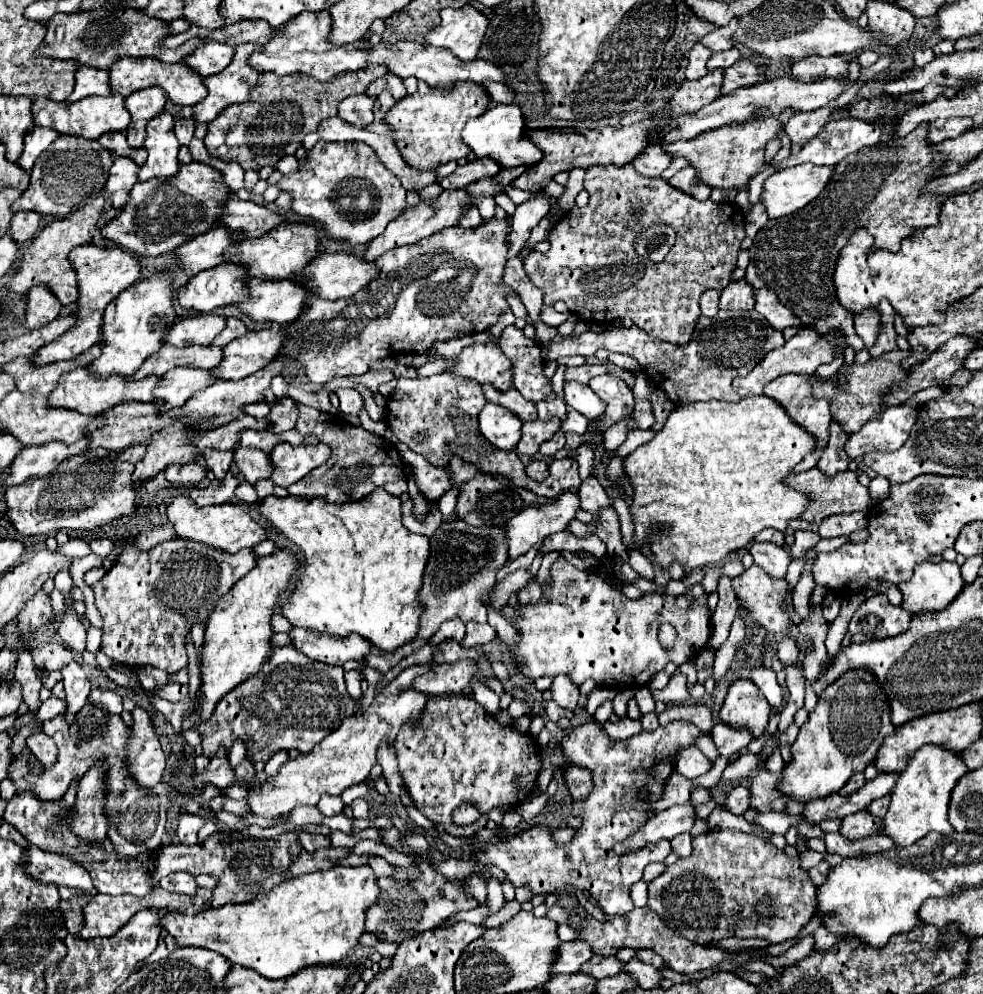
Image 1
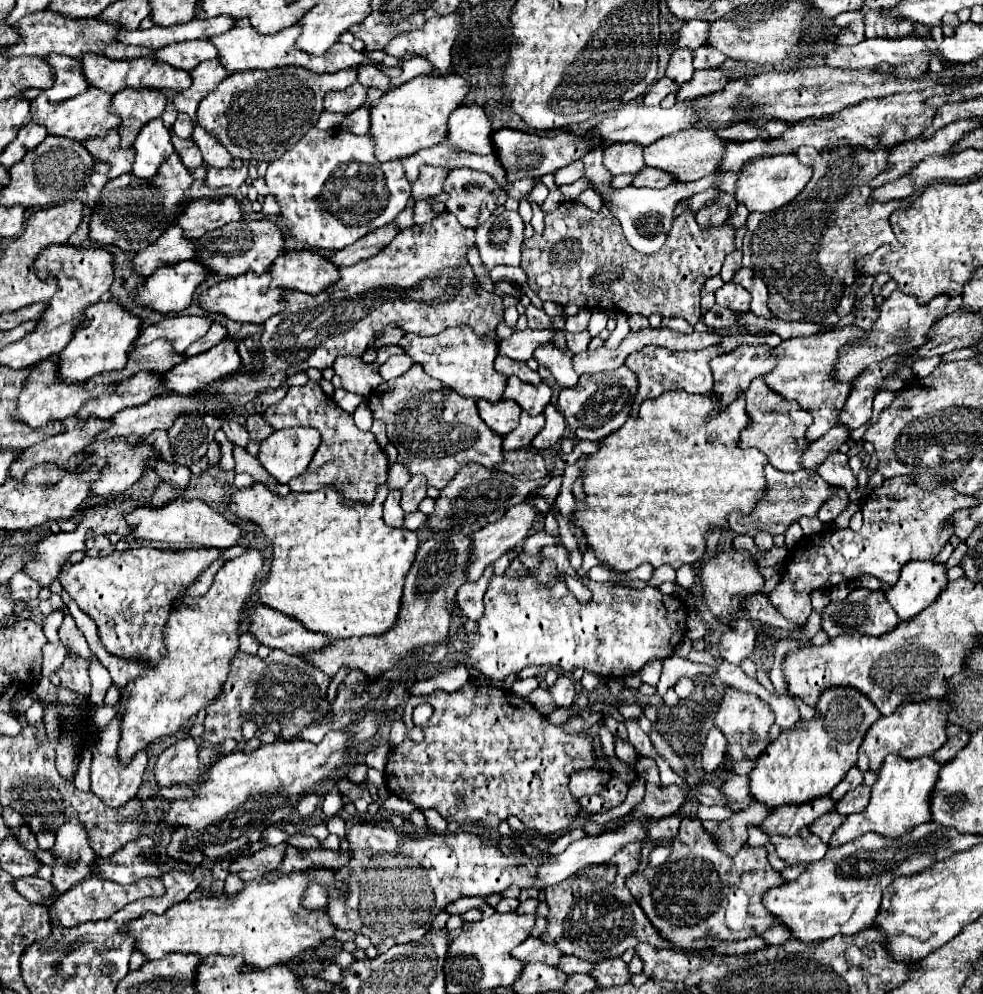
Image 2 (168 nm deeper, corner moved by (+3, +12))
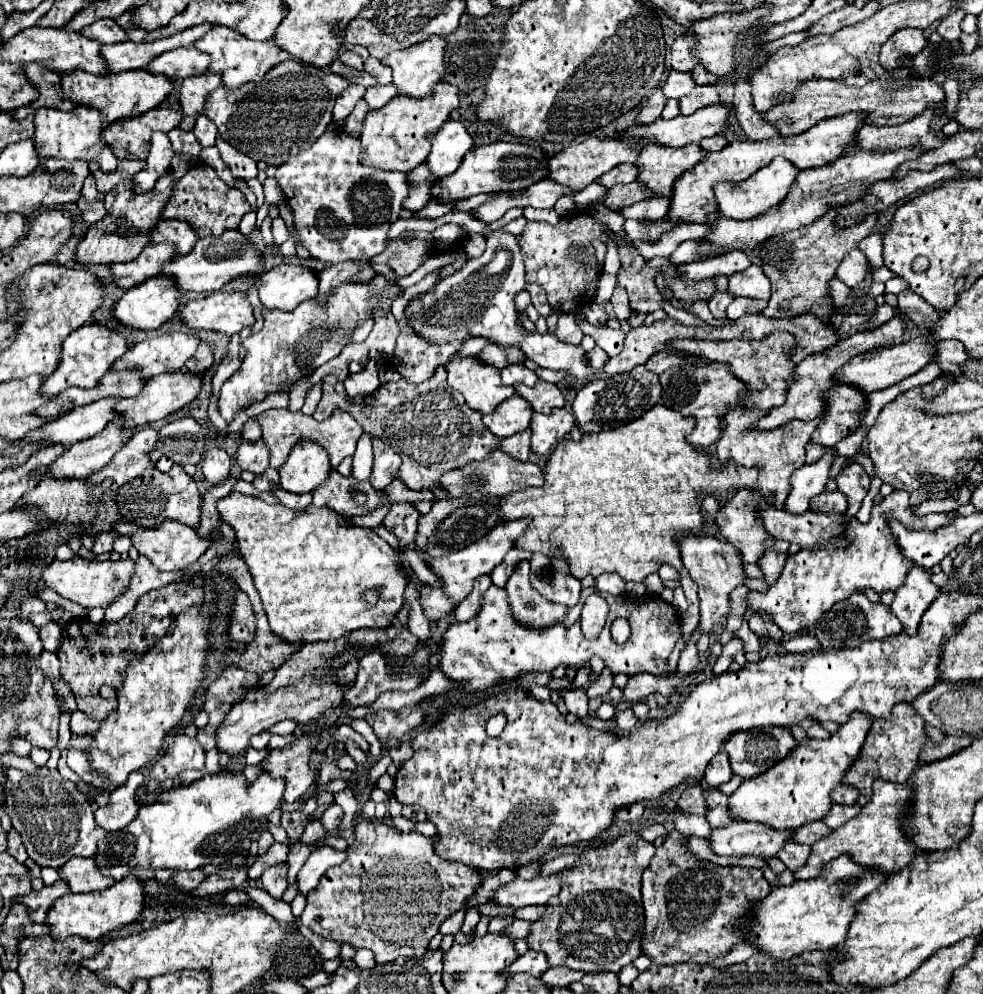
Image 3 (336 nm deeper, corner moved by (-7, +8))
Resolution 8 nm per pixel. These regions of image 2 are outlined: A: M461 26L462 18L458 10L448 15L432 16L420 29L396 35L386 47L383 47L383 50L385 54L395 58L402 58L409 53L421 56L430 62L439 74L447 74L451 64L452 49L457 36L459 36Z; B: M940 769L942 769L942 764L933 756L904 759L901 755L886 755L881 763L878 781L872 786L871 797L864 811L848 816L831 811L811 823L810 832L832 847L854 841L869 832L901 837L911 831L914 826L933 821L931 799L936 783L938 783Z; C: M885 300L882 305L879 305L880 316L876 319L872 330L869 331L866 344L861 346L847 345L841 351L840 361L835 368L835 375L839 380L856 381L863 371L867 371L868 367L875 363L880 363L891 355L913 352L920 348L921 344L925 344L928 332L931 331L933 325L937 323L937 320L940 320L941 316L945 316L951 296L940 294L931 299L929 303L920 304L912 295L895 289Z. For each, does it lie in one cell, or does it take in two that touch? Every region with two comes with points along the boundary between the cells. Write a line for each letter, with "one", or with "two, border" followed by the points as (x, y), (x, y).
A: one
B: two, border (846, 816), (831, 835), (828, 843)
C: one

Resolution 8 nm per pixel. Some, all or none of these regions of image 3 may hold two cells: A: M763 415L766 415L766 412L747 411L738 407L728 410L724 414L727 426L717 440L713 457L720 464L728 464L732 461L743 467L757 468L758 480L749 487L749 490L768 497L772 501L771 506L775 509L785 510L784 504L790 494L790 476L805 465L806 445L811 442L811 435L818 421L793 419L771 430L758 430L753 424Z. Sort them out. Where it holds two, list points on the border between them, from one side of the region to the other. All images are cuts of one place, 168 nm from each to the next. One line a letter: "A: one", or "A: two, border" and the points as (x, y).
A: one

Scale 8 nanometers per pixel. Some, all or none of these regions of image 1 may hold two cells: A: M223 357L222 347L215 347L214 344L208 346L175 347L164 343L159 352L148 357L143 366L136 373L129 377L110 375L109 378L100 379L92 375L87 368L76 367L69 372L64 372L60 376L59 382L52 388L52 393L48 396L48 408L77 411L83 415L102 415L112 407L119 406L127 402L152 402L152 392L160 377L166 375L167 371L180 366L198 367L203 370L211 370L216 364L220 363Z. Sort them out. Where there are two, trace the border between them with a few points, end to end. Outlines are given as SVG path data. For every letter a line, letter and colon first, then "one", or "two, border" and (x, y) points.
A: two, border (125, 378), (128, 380), (139, 380), (150, 374), (156, 375), (159, 378)

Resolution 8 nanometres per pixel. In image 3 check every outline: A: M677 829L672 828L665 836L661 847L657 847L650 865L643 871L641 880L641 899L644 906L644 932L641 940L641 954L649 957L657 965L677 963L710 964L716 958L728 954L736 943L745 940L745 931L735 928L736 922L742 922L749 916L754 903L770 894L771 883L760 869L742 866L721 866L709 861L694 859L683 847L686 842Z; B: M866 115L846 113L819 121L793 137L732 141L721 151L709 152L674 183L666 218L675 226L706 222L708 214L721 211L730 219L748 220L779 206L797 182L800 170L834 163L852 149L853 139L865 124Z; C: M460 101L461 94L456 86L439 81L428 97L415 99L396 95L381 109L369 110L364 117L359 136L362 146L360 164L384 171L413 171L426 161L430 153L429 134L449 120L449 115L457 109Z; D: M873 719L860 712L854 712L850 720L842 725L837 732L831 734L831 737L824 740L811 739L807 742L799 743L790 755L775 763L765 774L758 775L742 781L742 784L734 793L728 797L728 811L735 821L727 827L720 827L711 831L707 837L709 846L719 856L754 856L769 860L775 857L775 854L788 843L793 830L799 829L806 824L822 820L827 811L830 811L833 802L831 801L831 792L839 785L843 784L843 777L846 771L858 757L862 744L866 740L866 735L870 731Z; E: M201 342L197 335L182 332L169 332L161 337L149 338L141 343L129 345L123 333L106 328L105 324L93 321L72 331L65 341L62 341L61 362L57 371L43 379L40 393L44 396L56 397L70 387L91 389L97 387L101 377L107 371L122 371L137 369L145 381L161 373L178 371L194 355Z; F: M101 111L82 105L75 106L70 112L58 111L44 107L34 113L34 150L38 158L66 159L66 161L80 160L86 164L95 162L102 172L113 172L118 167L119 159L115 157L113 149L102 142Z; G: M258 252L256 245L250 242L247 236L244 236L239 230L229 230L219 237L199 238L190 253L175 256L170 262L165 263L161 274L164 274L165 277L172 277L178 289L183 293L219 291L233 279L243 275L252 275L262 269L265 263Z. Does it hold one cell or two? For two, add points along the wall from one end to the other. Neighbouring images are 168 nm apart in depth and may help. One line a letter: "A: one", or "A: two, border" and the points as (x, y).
A: one
B: two, border (799, 170), (789, 160), (780, 155), (742, 181), (719, 182), (713, 188), (717, 210)
C: one
D: two, border (735, 820), (761, 822), (774, 829), (787, 828), (792, 830)
E: two, border (130, 345), (111, 366), (111, 369)
F: one
G: one

